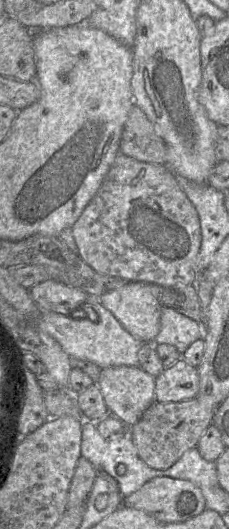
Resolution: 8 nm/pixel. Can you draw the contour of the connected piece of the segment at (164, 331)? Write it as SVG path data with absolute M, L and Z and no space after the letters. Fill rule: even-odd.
M162 307L160 314L160 331L153 344L169 344L180 354L196 340L203 337L203 326L180 312Z

